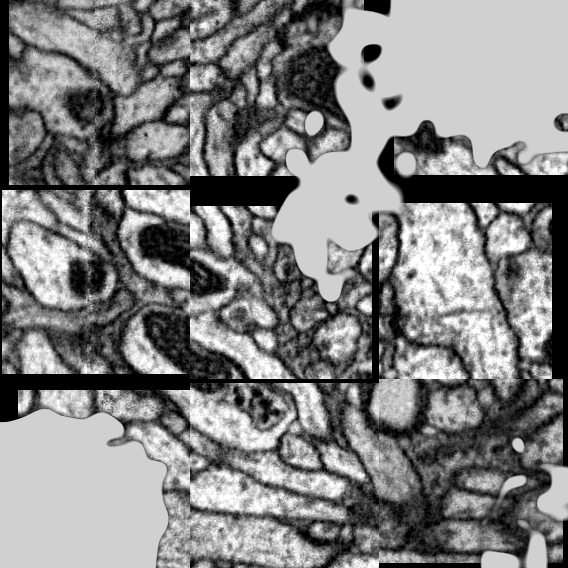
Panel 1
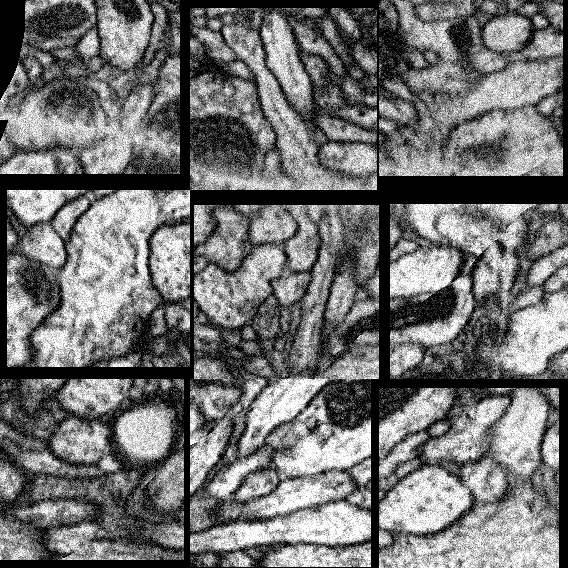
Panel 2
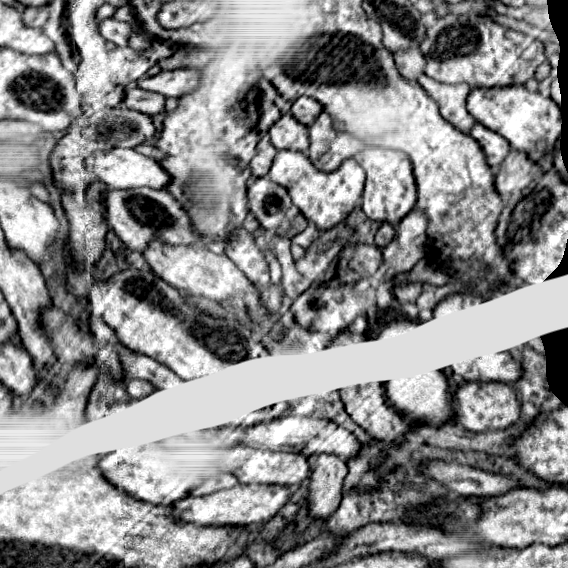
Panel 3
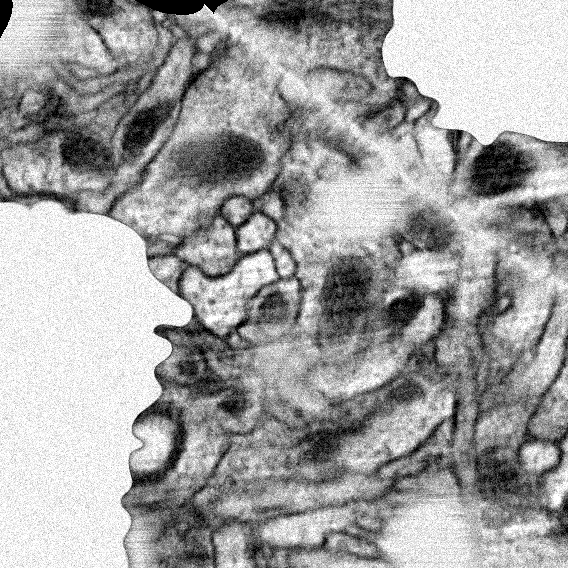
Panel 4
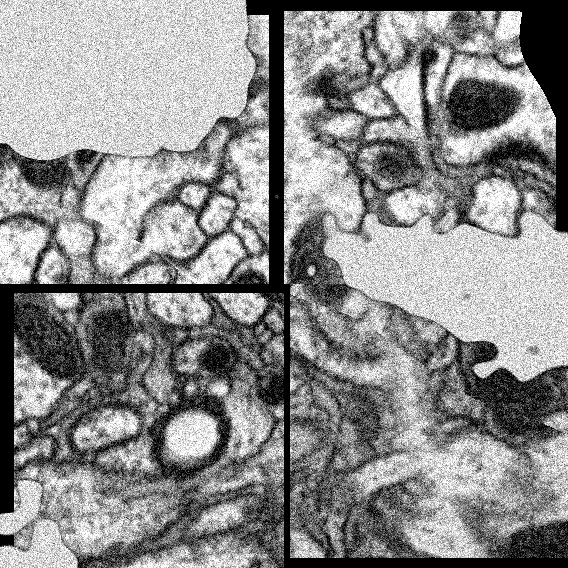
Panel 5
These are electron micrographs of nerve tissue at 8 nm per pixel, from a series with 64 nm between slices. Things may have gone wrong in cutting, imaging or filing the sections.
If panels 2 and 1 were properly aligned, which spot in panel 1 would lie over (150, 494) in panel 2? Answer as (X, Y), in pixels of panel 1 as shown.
(400, 471)

